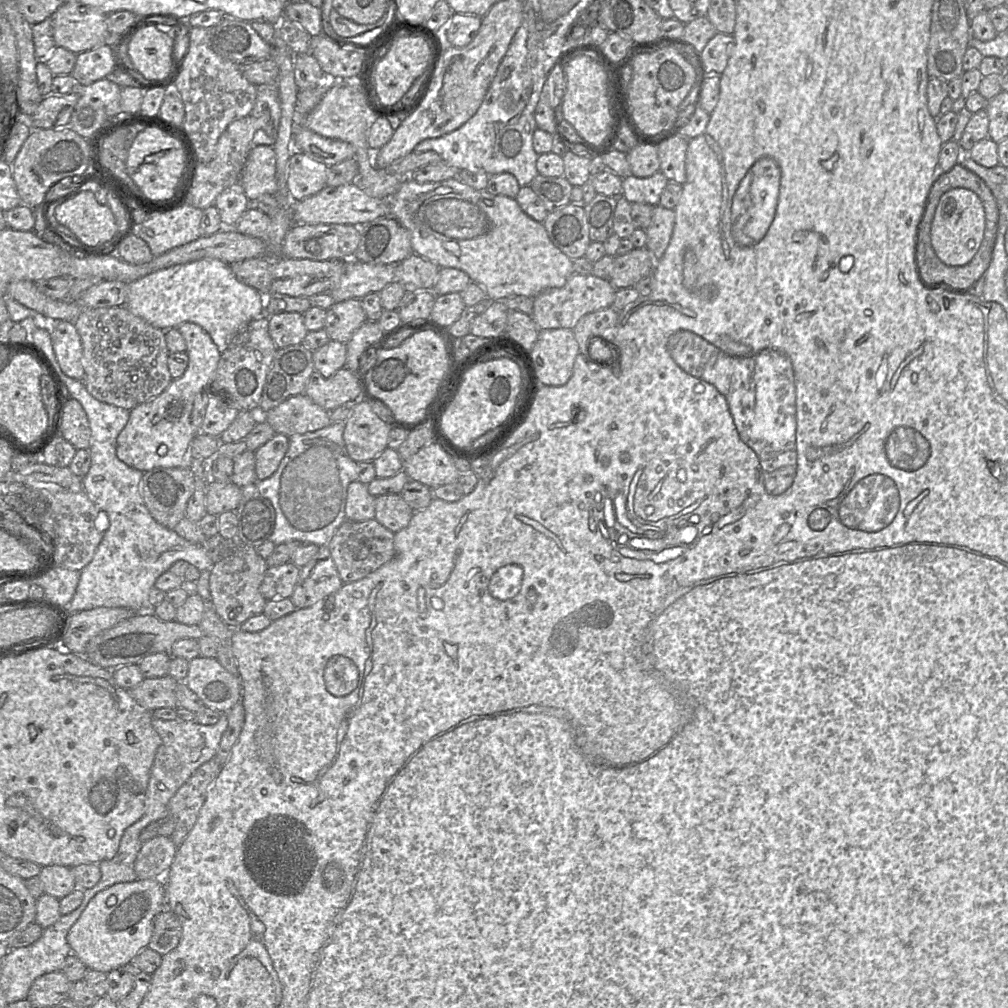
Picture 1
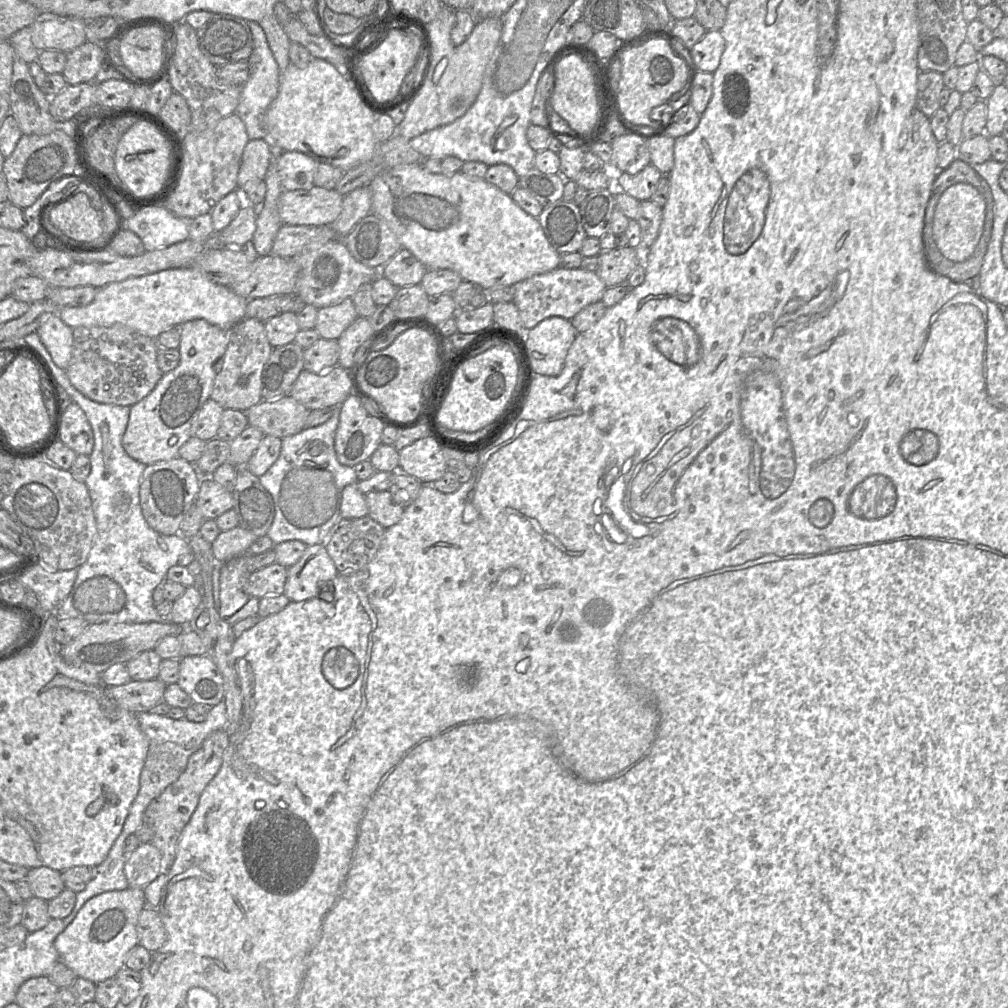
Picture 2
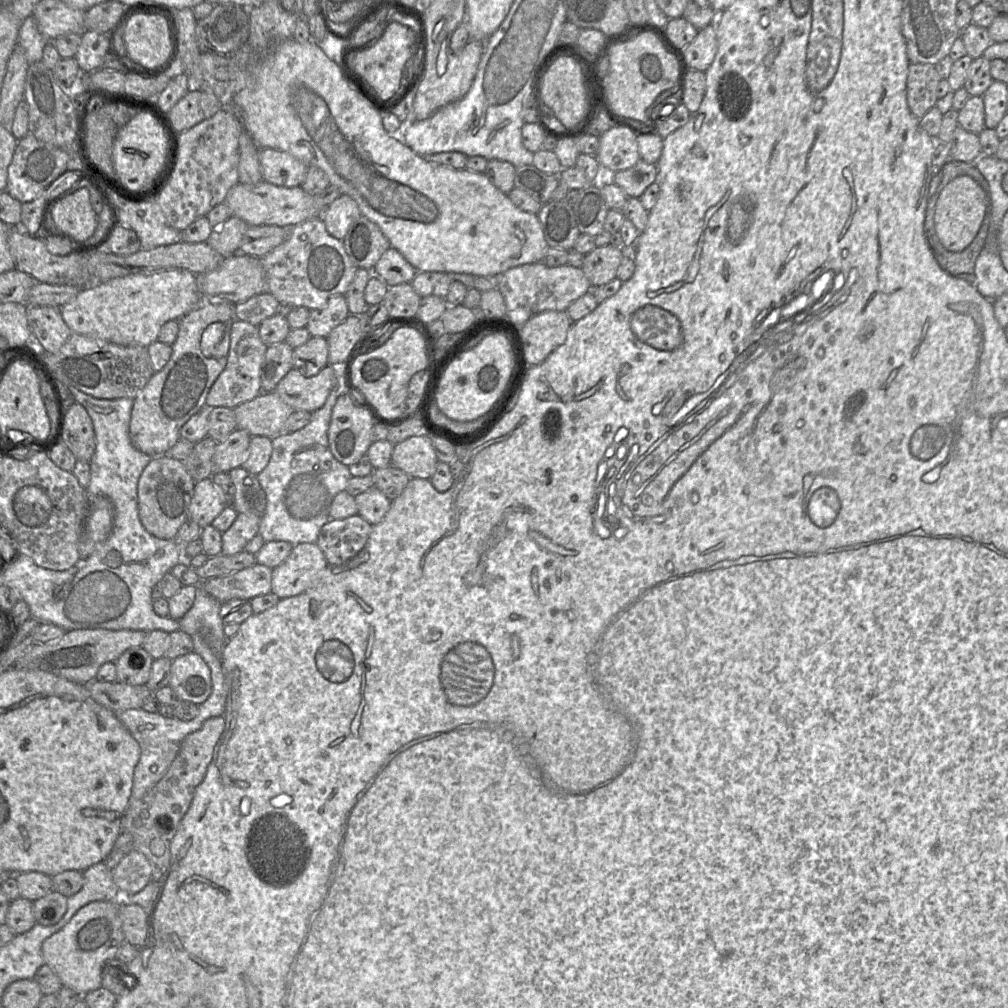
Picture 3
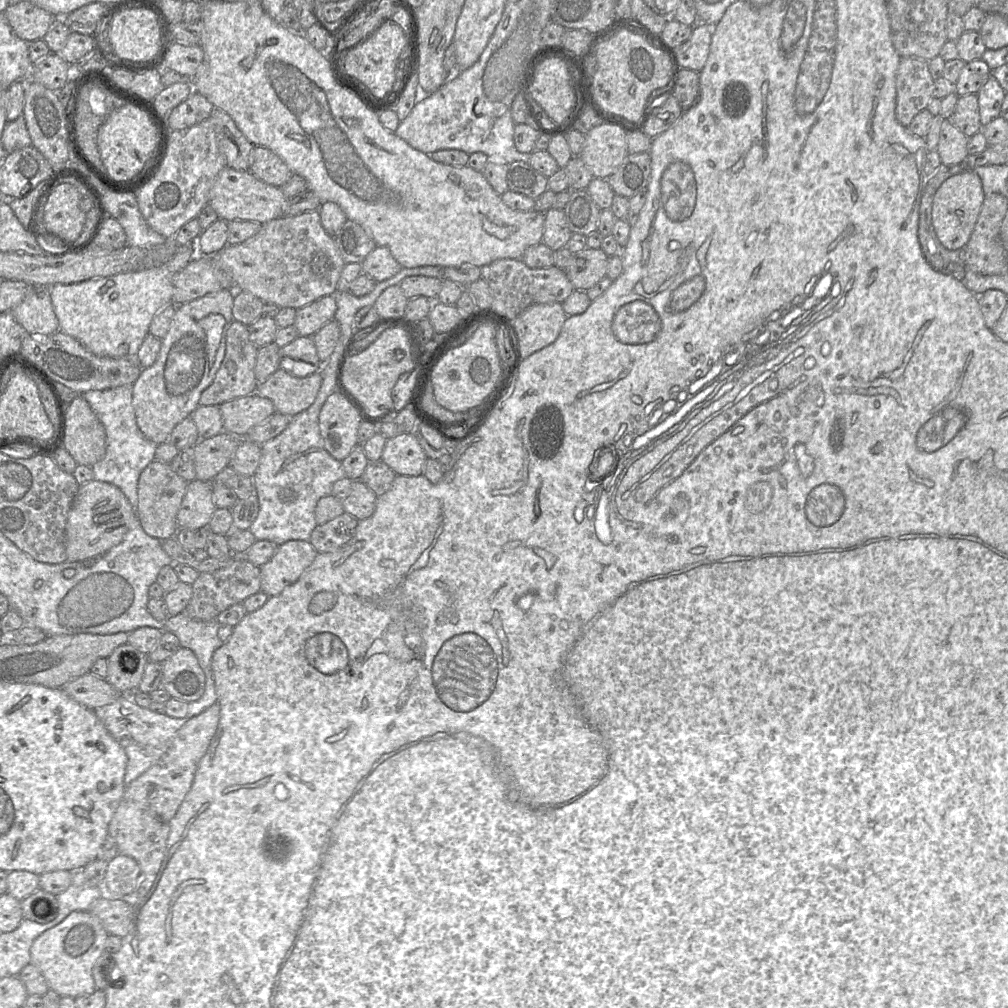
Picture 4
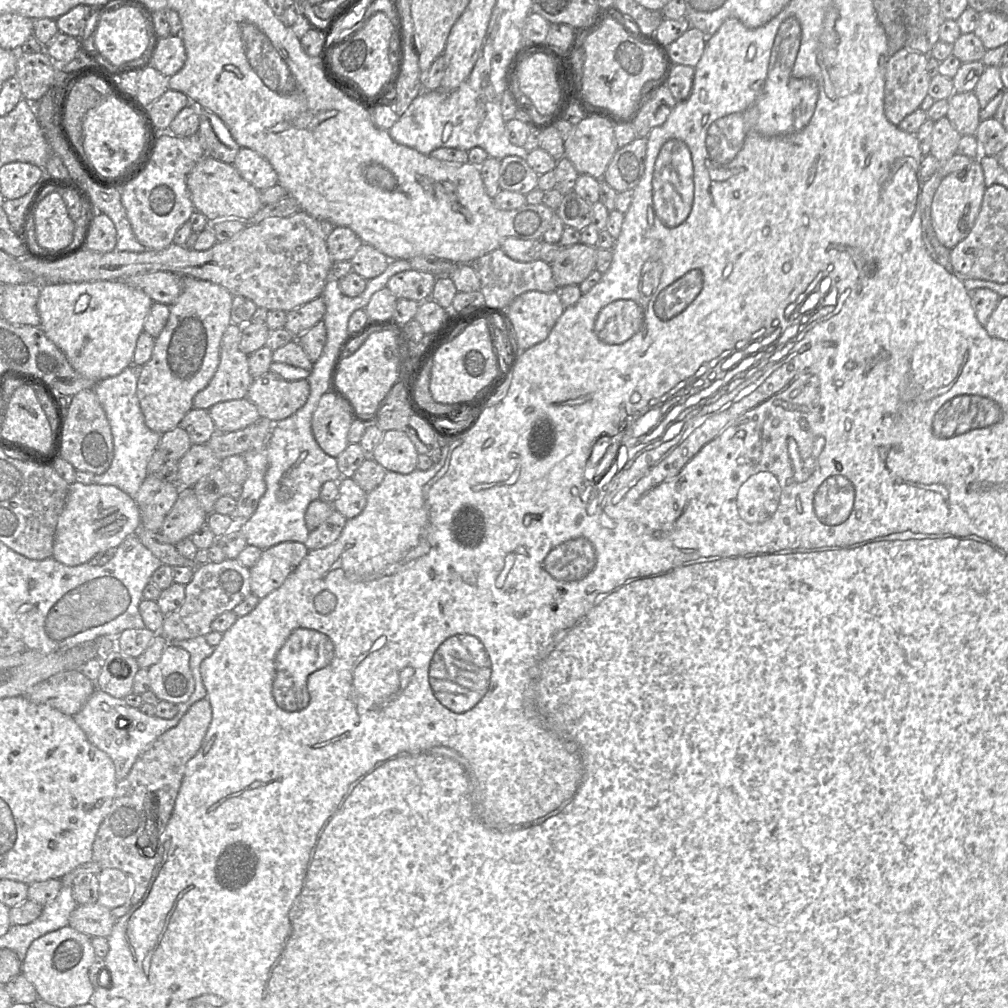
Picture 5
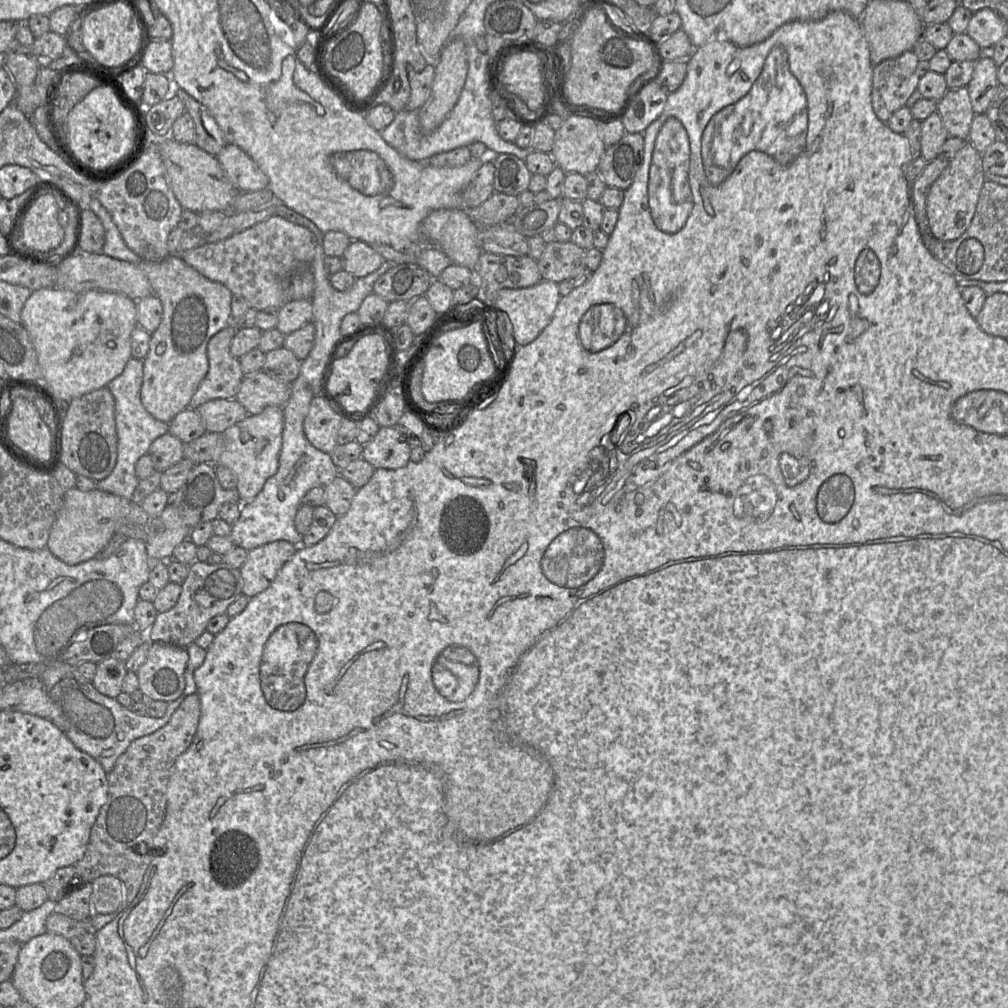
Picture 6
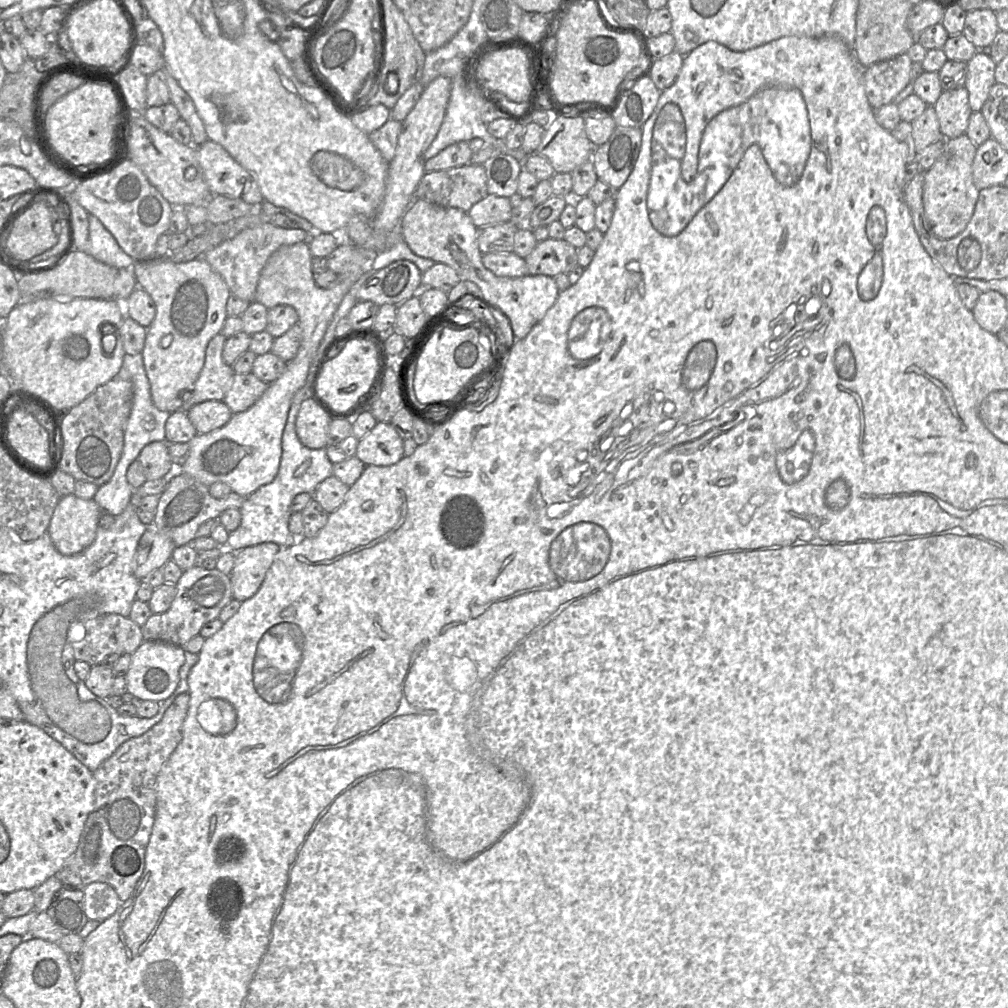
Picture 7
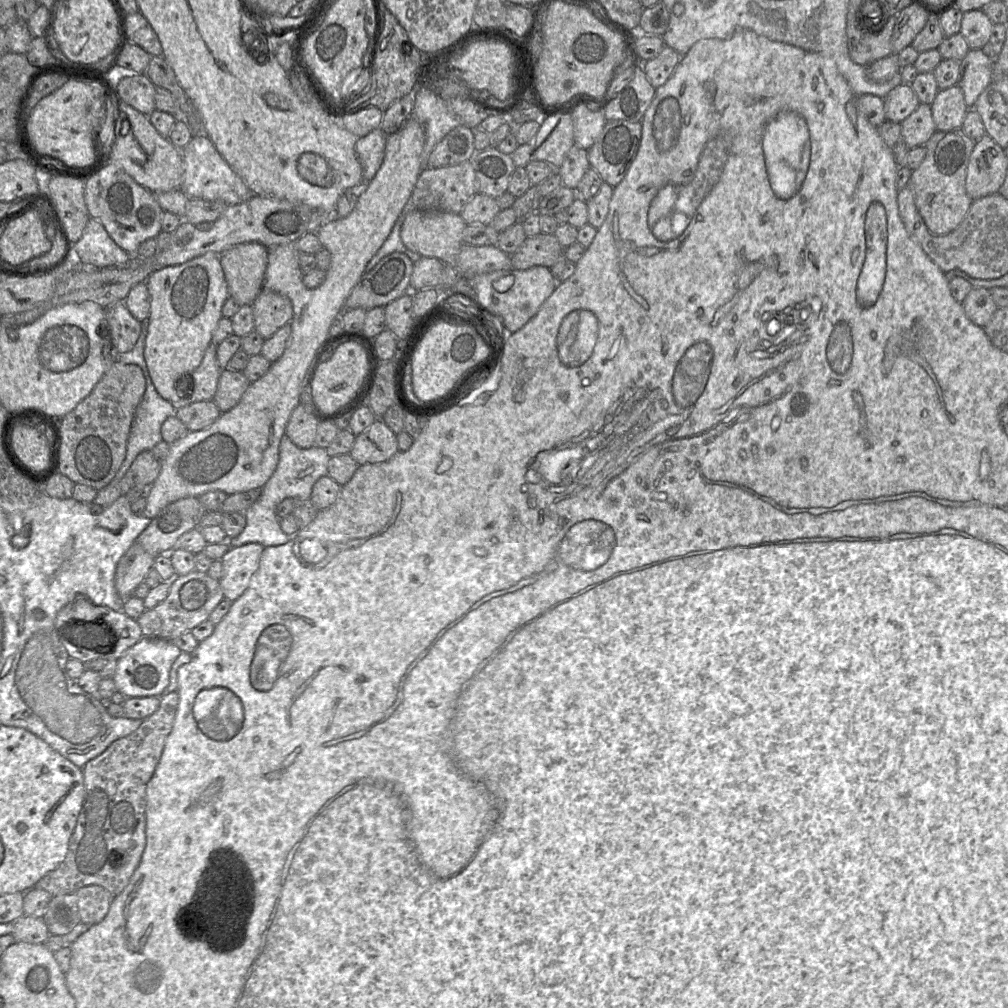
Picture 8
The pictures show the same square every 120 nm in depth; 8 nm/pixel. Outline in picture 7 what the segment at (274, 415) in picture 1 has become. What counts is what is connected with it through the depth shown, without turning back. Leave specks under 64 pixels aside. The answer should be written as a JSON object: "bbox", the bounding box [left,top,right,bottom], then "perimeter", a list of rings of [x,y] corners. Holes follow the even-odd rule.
{"bbox":[187,400,233,434],"perimeter":[[[207,400],[191,407],[187,415],[197,433],[206,434],[227,424],[233,412],[224,401]]]}

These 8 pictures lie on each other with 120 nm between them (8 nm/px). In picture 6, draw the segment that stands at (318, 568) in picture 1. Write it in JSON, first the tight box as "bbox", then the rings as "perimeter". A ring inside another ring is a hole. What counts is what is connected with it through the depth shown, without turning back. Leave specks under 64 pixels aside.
{"bbox":[239,540,297,598],"perimeter":[[[277,540],[248,551],[244,564],[239,568],[242,577],[242,594],[251,598],[267,589],[297,548],[286,540]]]}

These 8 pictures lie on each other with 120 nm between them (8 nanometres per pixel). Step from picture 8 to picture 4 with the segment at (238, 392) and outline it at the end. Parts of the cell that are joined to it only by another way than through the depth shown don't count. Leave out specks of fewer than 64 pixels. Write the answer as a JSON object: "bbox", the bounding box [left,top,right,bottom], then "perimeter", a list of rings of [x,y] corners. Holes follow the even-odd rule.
{"bbox":[256,368,321,416],"perimeter":[[[279,368],[258,384],[256,392],[270,399],[276,412],[294,416],[314,403],[321,384],[321,371],[299,377]]]}

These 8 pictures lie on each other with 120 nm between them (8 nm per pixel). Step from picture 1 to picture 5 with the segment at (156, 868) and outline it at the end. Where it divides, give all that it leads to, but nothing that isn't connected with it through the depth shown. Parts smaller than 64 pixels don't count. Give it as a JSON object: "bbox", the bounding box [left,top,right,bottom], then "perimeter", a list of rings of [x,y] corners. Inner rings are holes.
{"bbox":[97,868,132,909],"perimeter":[[[106,868],[98,874],[99,897],[97,903],[109,909],[128,903],[132,895],[132,881],[123,871]]]}

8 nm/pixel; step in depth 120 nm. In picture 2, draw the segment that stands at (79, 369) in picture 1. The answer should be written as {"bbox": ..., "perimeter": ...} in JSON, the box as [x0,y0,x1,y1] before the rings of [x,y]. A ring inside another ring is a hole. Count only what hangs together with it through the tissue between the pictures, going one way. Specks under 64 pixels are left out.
{"bbox":[37,314,73,369],"perimeter":[[[51,314],[40,324],[37,333],[54,363],[66,369],[72,357],[73,328],[66,325],[58,314]]]}

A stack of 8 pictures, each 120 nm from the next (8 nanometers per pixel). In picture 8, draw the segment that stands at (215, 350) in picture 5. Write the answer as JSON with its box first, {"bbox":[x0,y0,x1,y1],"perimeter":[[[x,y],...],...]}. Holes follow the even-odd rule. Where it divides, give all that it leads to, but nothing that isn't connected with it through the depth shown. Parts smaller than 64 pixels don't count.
{"bbox":[144,252,229,402],"perimeter":[[[208,252],[180,265],[153,272],[146,280],[150,295],[148,333],[144,359],[158,394],[169,402],[181,399],[177,392],[191,384],[191,374],[202,362],[229,296],[219,254]]]}

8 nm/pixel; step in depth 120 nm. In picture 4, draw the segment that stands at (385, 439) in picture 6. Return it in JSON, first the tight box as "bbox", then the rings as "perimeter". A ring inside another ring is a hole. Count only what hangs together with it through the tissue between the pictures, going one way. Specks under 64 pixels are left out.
{"bbox":[381,433,427,476],"perimeter":[[[412,433],[387,439],[381,456],[396,475],[407,476],[423,475],[427,459],[423,447]]]}

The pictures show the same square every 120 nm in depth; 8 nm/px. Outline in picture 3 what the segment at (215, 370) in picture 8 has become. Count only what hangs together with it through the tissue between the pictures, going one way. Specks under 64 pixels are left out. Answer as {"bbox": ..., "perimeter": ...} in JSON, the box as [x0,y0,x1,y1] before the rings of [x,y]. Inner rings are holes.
{"bbox":[206,320,268,408],"perimeter":[[[234,320],[231,328],[230,348],[225,369],[213,383],[206,398],[207,407],[235,408],[252,400],[262,391],[261,368],[268,345],[261,339],[258,325]]]}

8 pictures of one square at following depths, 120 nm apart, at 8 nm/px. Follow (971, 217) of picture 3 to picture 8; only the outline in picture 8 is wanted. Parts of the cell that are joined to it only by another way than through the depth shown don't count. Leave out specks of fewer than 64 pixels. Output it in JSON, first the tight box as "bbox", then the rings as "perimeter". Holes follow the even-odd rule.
{"bbox":[910,130,975,235],"perimeter":[[[936,130],[925,143],[926,155],[917,169],[912,171],[910,187],[917,210],[928,230],[934,235],[945,235],[956,229],[965,218],[972,199],[965,187],[967,167],[975,141],[962,130]]]}

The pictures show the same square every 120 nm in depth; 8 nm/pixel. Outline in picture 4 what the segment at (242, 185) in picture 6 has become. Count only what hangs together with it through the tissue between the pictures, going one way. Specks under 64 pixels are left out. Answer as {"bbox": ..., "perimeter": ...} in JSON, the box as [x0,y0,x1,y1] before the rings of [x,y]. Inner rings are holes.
{"bbox":[249,146,293,188],"perimeter":[[[254,146],[249,171],[263,182],[281,188],[293,175],[286,163],[272,150]]]}

